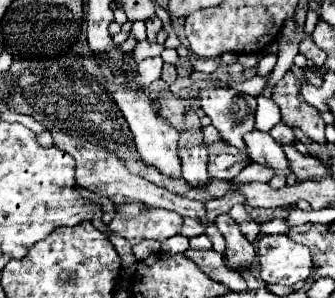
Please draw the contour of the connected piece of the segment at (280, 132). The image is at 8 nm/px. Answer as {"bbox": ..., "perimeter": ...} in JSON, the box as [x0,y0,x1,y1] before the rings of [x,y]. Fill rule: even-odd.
{"bbox":[270,124,296,144],"perimeter":[[[276,124],[272,130],[270,130],[270,136],[282,144],[294,144],[296,142],[296,136],[294,136],[294,130],[286,124]]]}

